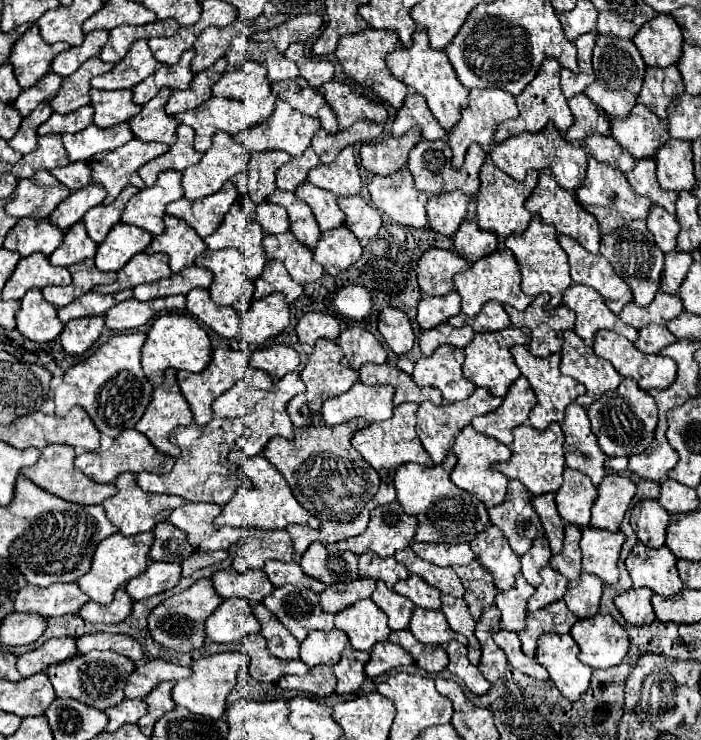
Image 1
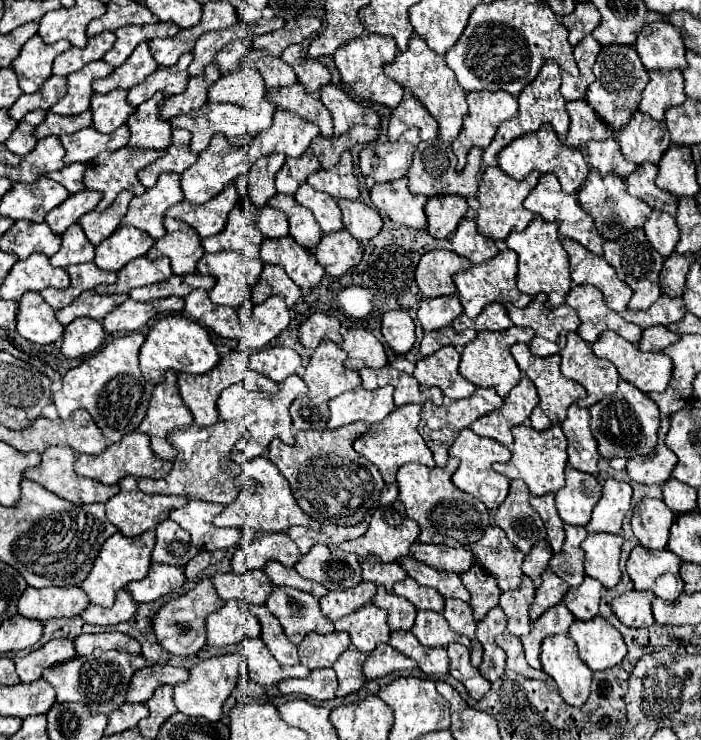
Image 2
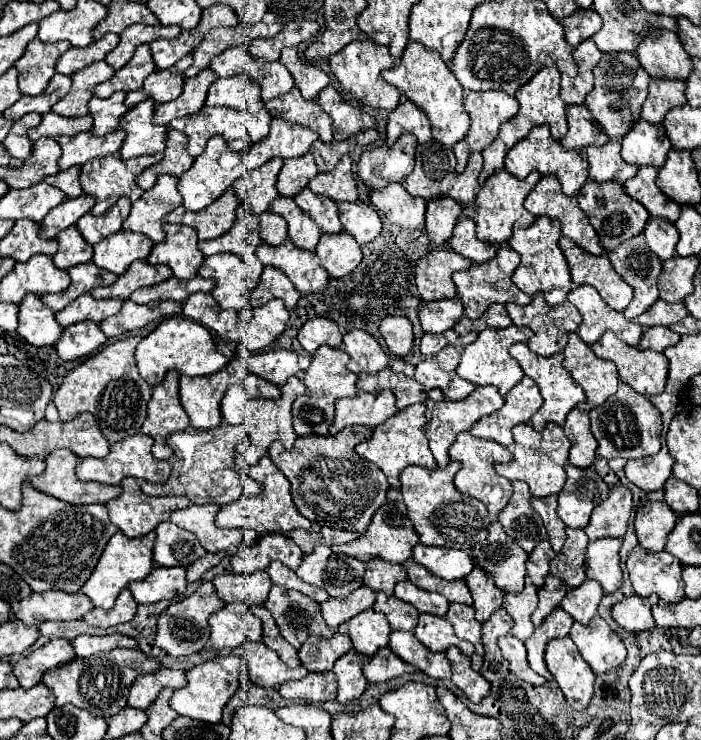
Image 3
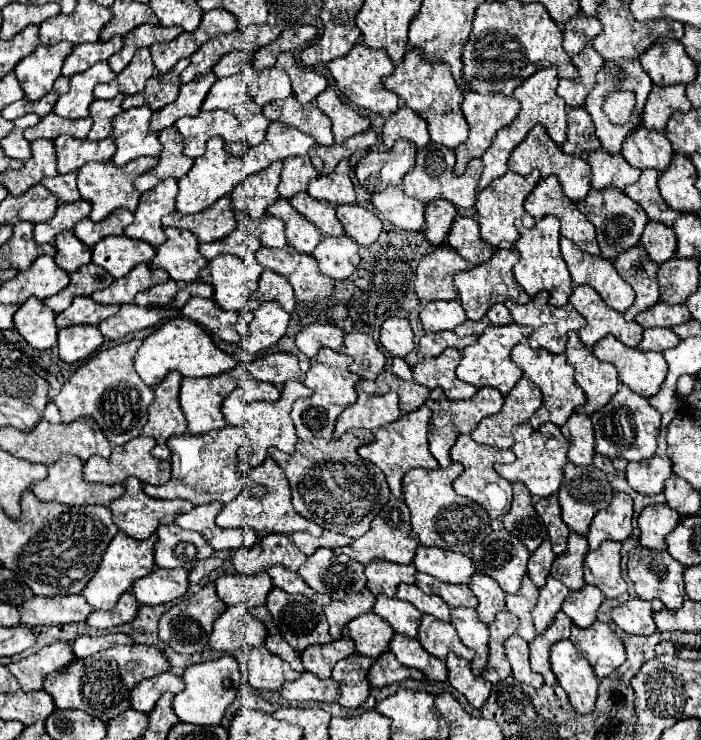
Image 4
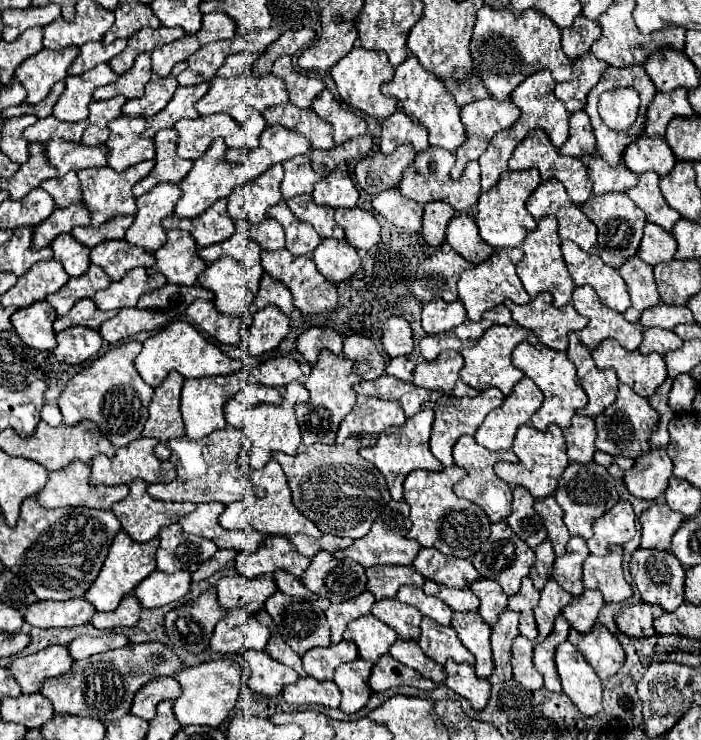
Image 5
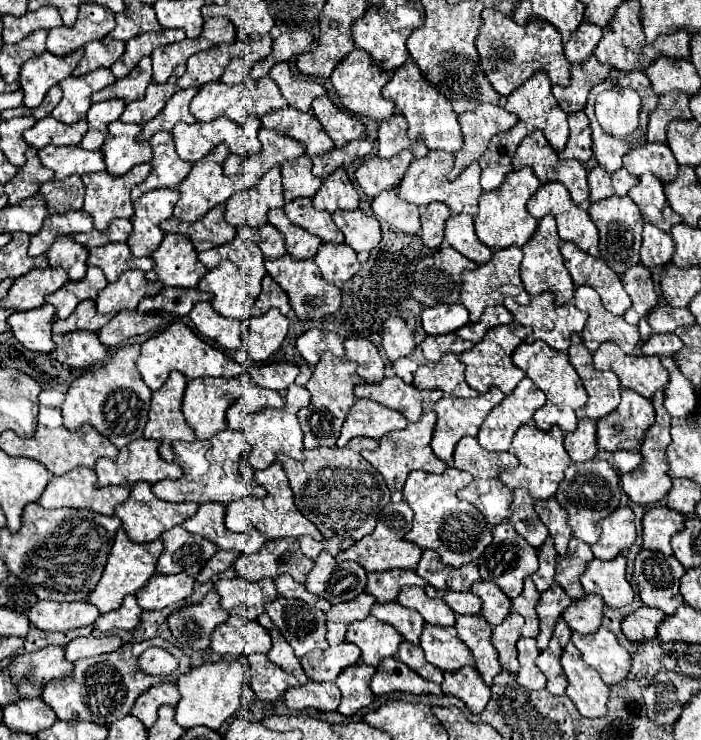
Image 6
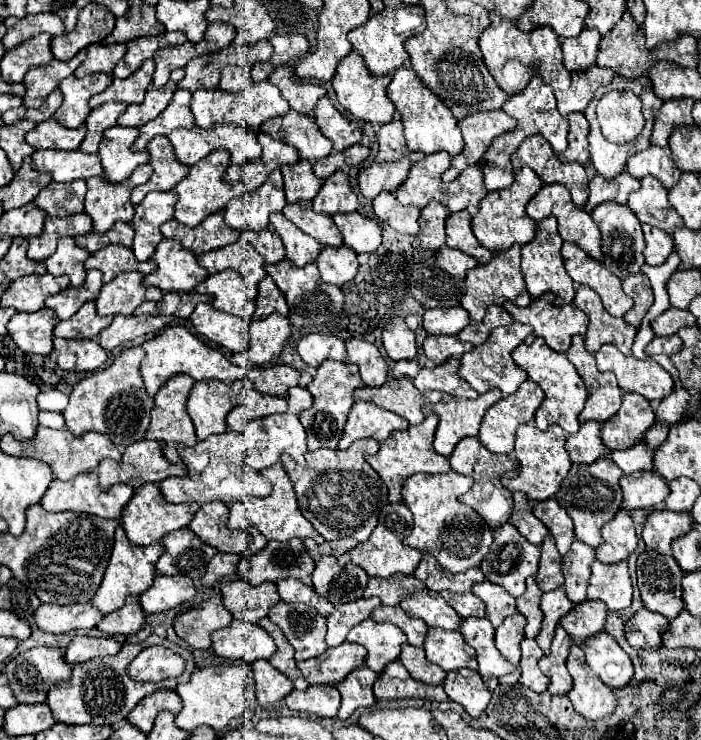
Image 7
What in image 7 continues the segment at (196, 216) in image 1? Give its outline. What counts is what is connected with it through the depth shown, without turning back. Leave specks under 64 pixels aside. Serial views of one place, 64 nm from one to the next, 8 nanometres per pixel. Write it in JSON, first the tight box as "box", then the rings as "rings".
{"box":[160,212,238,254],"rings":[[[214,212],[212,216],[204,218],[204,222],[200,222],[196,228],[184,228],[184,224],[172,218],[160,226],[160,232],[164,234],[164,238],[180,240],[182,246],[190,248],[194,254],[228,246],[238,238],[236,230],[224,224],[224,212]]]}

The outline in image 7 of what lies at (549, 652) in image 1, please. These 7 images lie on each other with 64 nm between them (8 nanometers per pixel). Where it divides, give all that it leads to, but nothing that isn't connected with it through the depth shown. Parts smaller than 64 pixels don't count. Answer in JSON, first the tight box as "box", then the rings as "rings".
{"box":[566,644,616,720],"rings":[[[576,644],[570,646],[566,668],[574,680],[574,686],[568,692],[574,710],[588,720],[608,718],[616,708],[616,696],[596,674],[590,674],[584,652]]]}

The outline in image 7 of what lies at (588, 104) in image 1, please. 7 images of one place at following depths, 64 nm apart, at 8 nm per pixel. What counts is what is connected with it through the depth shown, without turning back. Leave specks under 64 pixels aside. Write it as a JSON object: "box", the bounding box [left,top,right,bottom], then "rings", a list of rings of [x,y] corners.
{"box":[558,114,588,164],"rings":[[[572,114],[568,116],[570,122],[570,134],[568,134],[568,148],[558,156],[562,162],[580,162],[588,164],[588,120],[584,114]]]}

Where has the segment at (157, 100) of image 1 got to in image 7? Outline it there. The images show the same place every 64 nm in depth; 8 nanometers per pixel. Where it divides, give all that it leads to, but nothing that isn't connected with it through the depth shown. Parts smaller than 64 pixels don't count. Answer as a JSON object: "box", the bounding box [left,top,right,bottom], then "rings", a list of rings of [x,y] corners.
{"box":[100,126,150,182],"rings":[[[112,126],[104,130],[104,140],[100,142],[100,158],[104,166],[104,178],[110,182],[126,180],[132,170],[140,164],[146,164],[150,154],[148,150],[132,152],[132,144],[138,136],[138,128]]]}

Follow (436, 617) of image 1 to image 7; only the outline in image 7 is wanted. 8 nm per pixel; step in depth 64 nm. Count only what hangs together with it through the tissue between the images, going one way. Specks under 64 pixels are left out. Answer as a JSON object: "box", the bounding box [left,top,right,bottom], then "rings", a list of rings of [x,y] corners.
{"box":[424,628,478,672],"rings":[[[430,628],[424,640],[424,650],[426,658],[432,664],[440,666],[444,672],[458,668],[472,668],[472,670],[478,668],[476,652],[472,652],[472,648],[464,642],[460,632]]]}

